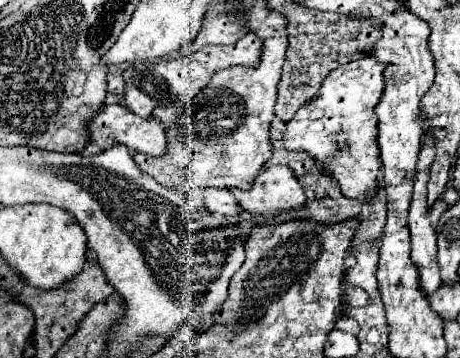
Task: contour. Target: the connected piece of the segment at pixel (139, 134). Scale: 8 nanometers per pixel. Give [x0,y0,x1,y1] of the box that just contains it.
[82,104,168,156]

